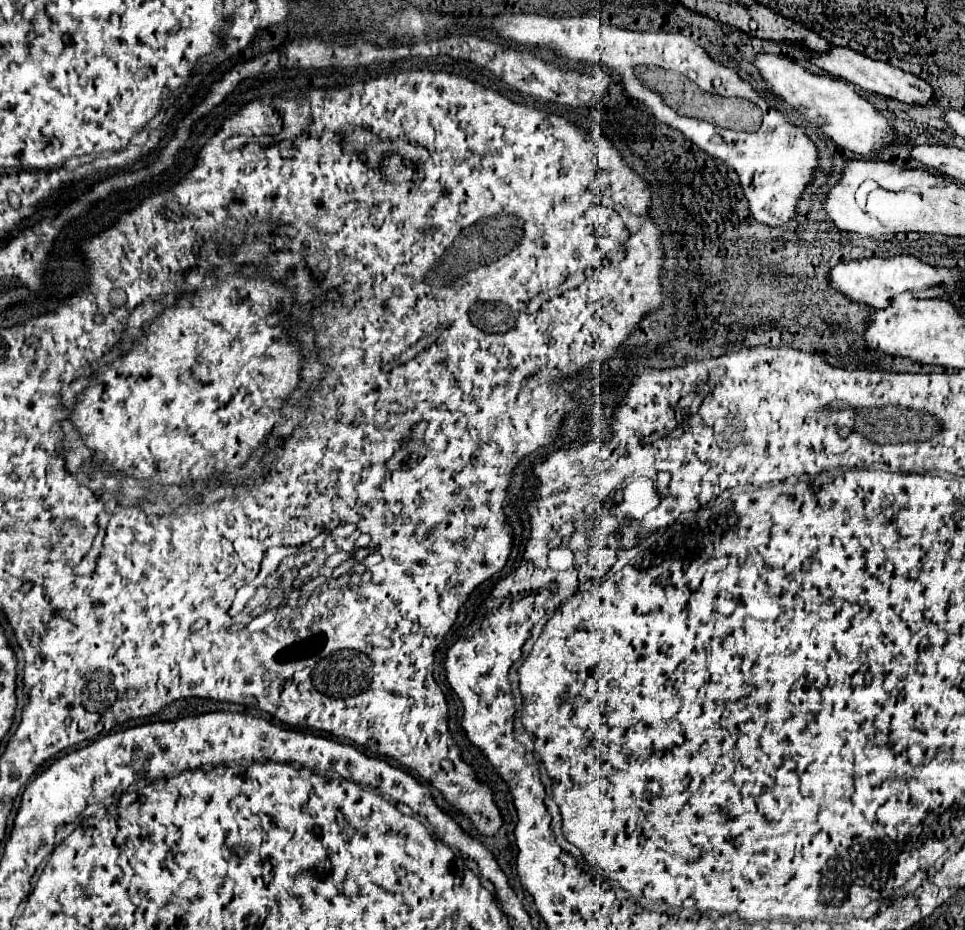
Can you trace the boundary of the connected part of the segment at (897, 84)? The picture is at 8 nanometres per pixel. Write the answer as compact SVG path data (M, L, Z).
M831 47L829 53L807 53L807 55L811 57L811 61L815 65L825 69L829 75L845 79L847 83L853 83L859 89L865 89L865 91L871 91L871 93L877 93L877 95L883 95L883 97L891 97L891 99L897 99L897 101L903 101L903 103L909 103L909 105L921 105L921 107L935 105L933 87L927 81L923 81L923 79L919 79L911 73L905 73L905 71L901 71L901 69L889 65L889 63L869 59L861 53L845 49L845 47Z

